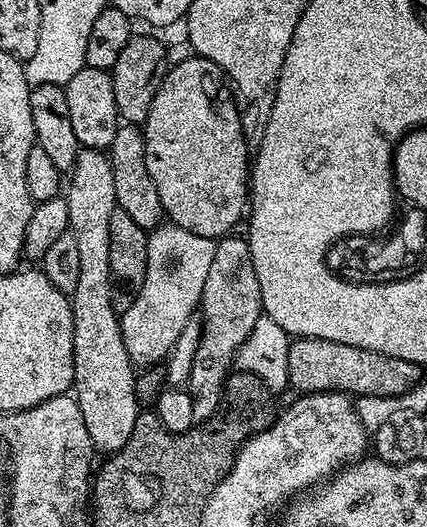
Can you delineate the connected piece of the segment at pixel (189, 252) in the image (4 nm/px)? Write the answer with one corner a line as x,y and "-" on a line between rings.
173,223
149,234
144,287
140,287
140,295
132,307
120,317
124,343
135,366
165,362
184,327
195,320
202,303
204,279
208,279
208,266
212,263
212,255
216,255
217,246
215,238
192,235
192,231
184,231

